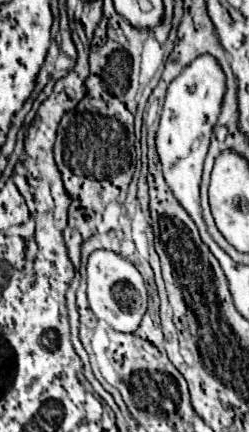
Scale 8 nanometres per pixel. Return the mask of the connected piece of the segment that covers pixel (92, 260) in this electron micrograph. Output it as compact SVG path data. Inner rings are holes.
M96 250L88 258L88 302L98 320L118 332L130 334L138 330L138 324L146 314L146 284L132 262L110 250Z

